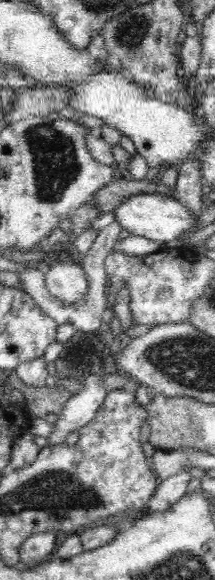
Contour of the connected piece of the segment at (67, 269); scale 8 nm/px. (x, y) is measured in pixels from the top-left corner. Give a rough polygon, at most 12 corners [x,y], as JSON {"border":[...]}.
{"border":[[72,258],[50,265],[43,285],[65,305],[82,299],[87,272]]}

